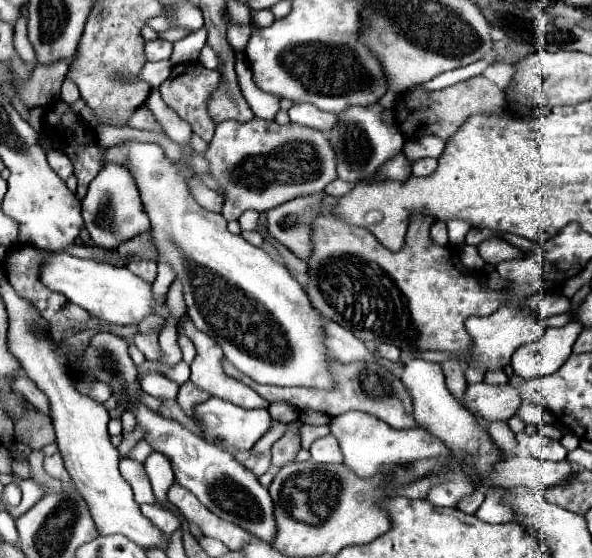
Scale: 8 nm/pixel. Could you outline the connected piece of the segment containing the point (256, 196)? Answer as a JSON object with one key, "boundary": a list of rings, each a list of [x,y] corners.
{"boundary":[[[259,117],[247,123],[219,123],[205,157],[211,163],[211,177],[225,189],[221,215],[227,221],[239,219],[247,209],[263,213],[289,199],[323,193],[337,179],[335,151],[327,143],[327,133],[297,123],[277,125]]]}

